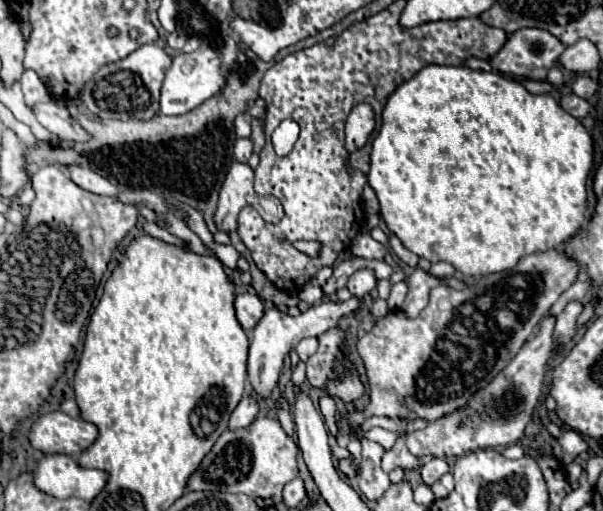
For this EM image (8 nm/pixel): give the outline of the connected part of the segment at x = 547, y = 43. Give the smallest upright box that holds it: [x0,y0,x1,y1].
[492,28,564,80]

